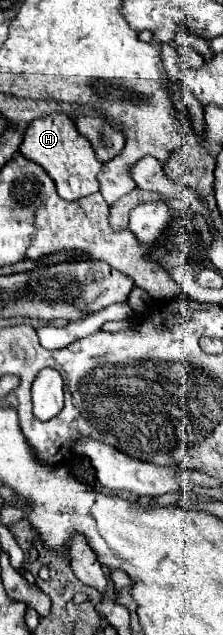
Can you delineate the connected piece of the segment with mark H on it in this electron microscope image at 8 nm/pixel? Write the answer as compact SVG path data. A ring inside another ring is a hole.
M54 112L30 122L24 134L24 142L20 144L20 154L40 164L50 174L50 178L56 182L60 198L64 200L78 200L98 192L98 172L102 164L96 160L90 142L78 134L74 120L66 114Z

